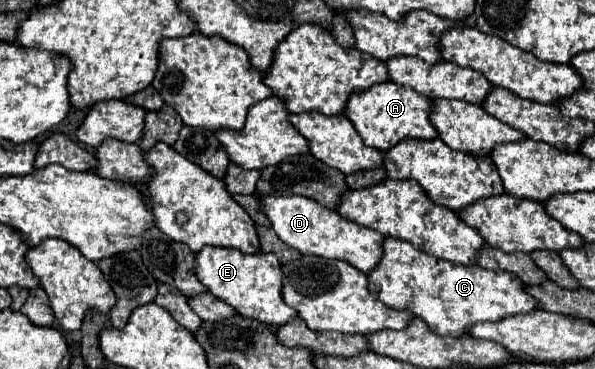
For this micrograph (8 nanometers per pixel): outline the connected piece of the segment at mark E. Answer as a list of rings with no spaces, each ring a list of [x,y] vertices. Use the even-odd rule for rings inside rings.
[[[206,246],[196,254],[196,276],[216,298],[228,302],[236,308],[238,314],[246,318],[282,326],[298,316],[298,312],[290,308],[282,298],[282,266],[276,254],[244,254],[234,248]]]

